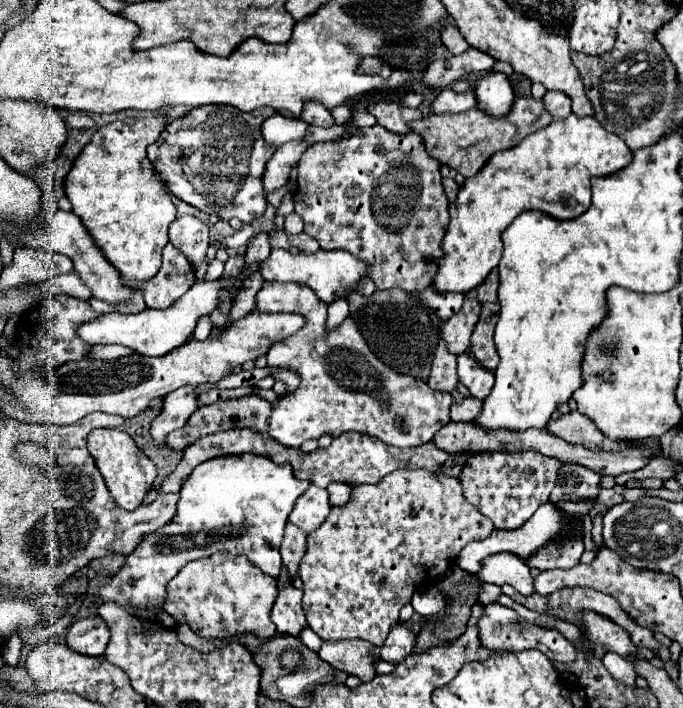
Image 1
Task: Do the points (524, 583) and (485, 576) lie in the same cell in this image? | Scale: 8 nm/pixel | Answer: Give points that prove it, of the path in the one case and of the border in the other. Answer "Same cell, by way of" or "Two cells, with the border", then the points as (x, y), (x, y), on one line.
Same cell, by way of (504, 568)

